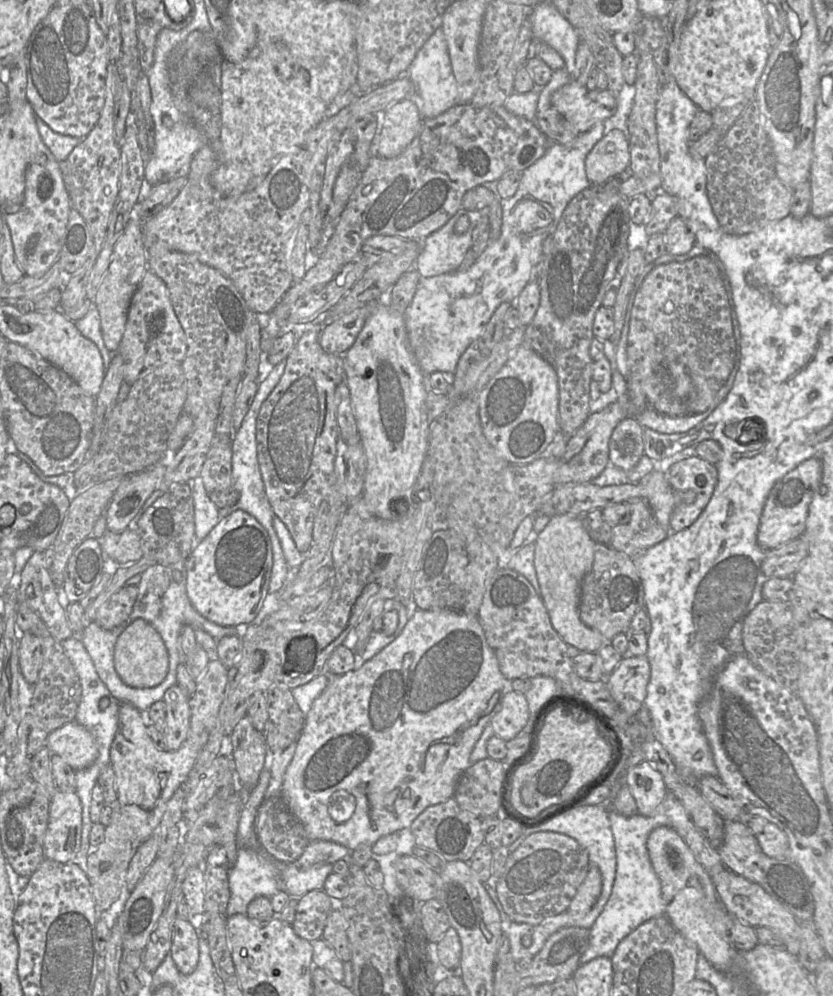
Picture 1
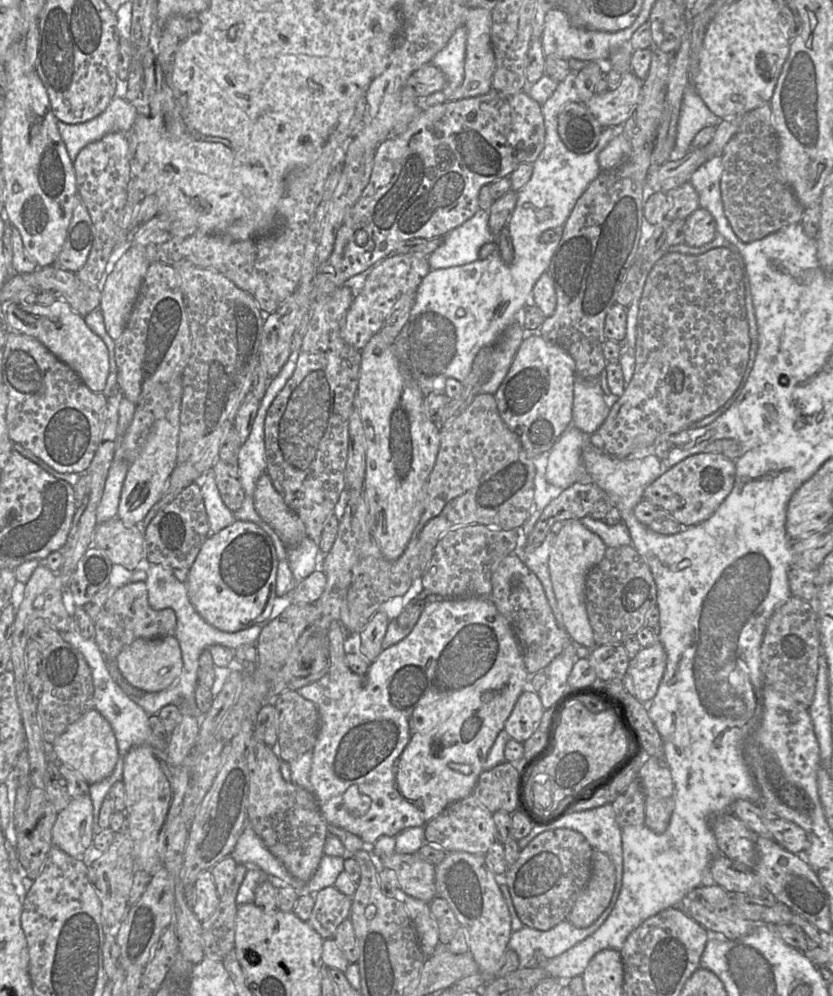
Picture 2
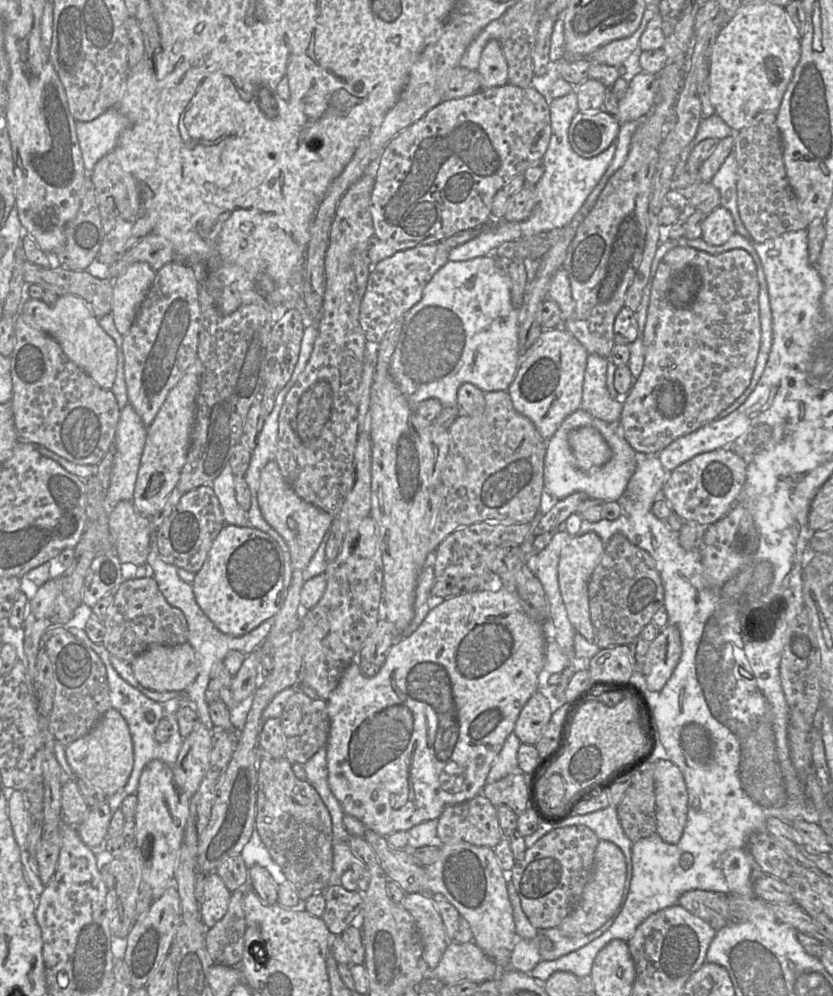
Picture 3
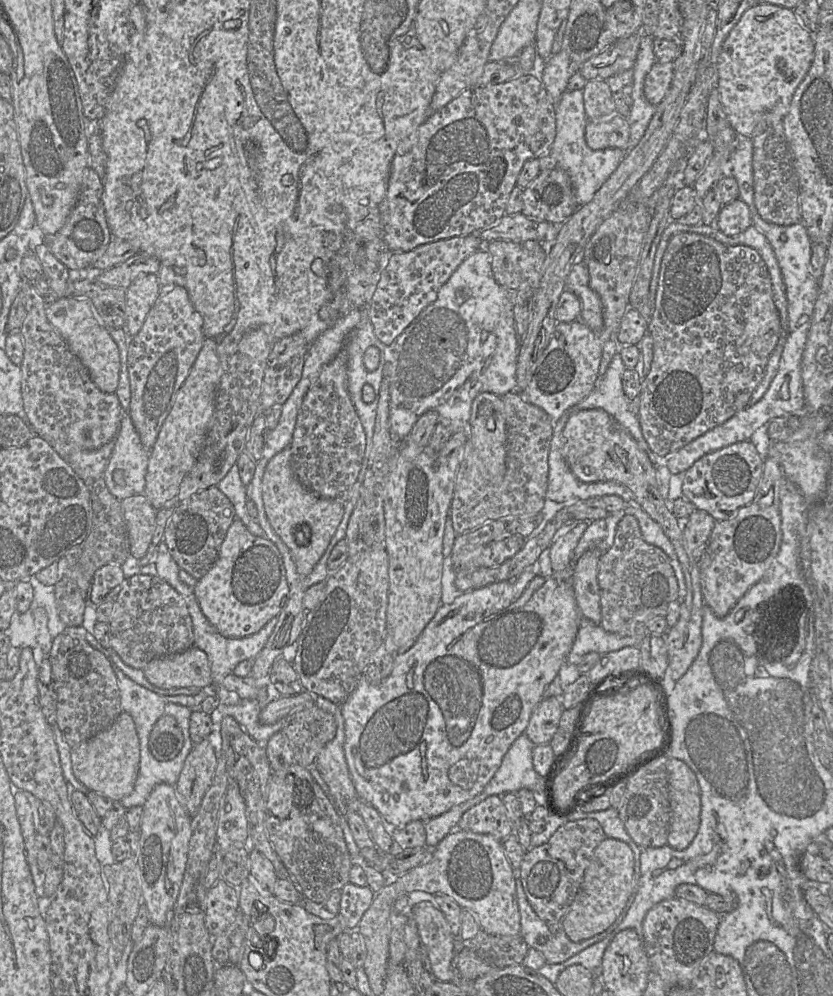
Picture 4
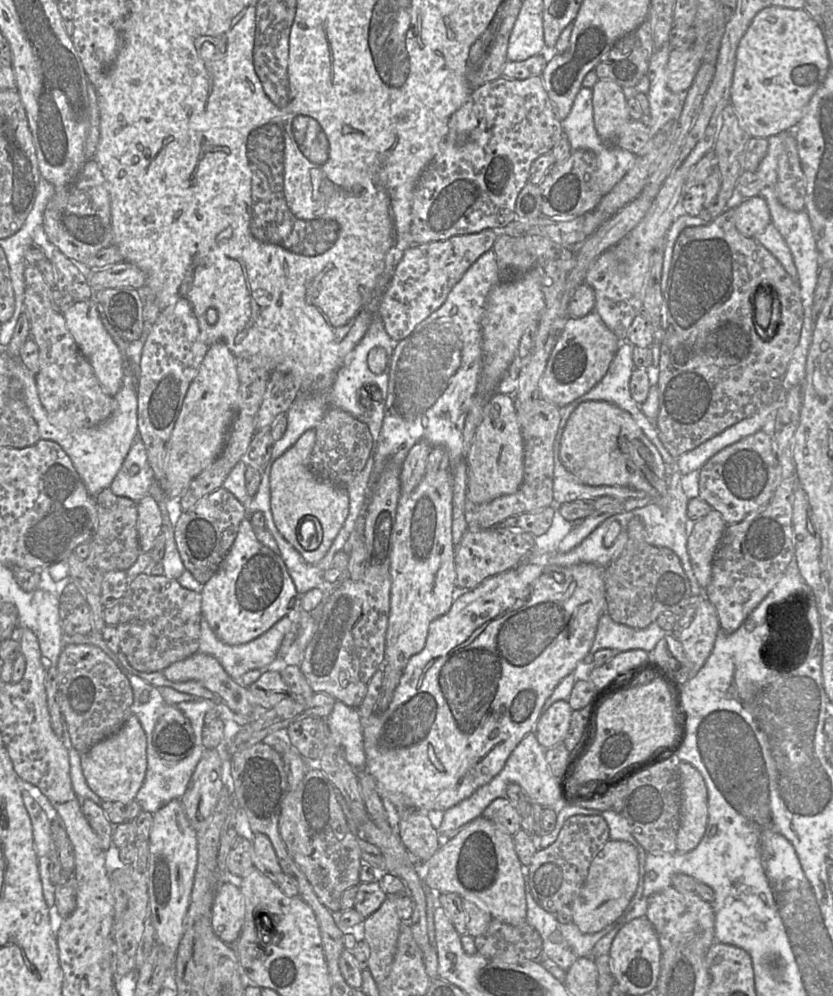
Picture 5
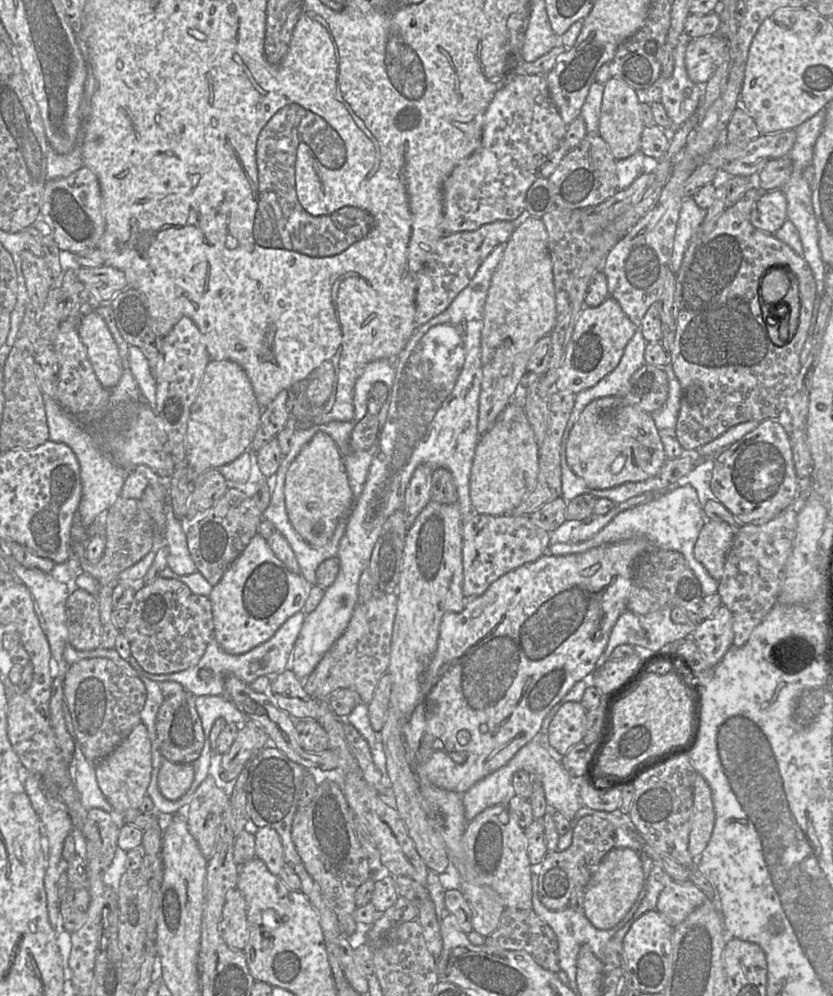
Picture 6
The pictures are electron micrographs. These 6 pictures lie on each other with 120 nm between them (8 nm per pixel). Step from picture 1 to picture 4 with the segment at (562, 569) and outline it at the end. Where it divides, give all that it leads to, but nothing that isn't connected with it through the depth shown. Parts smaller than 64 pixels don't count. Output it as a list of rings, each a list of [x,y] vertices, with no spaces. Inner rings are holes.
[[[590,549],[572,567],[572,584],[581,617],[597,625],[601,622],[598,564],[602,554],[597,549]]]

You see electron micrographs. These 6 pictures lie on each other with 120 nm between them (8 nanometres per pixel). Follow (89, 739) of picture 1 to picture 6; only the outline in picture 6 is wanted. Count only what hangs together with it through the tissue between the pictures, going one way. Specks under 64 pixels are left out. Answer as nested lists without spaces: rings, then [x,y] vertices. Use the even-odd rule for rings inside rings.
[[[140,722],[129,736],[105,759],[95,765],[99,788],[117,813],[137,810],[147,795],[151,781],[151,741],[146,726]]]

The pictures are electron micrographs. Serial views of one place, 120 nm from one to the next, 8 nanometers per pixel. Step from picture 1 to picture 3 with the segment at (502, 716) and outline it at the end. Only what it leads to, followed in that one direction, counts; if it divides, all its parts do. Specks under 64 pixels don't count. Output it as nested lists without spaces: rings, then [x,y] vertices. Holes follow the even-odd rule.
[[[536,691],[522,708],[513,733],[521,743],[536,745],[541,739],[552,716],[548,699]]]

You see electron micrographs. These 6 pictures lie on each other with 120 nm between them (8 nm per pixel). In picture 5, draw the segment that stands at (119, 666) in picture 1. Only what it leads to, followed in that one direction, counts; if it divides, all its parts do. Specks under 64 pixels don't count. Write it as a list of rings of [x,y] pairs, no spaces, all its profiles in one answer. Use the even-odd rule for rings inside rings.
[[[196,652],[184,660],[171,664],[162,673],[172,682],[201,682],[239,715],[255,716],[267,710],[256,704],[248,688],[231,678],[219,661],[211,655]]]

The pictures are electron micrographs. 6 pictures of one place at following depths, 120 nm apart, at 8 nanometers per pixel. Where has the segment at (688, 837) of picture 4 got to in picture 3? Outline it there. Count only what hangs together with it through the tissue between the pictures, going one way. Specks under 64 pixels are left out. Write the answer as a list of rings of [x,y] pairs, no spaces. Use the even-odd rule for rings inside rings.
[[[670,760],[654,762],[656,833],[669,844],[680,840],[687,820],[688,793],[680,769]]]

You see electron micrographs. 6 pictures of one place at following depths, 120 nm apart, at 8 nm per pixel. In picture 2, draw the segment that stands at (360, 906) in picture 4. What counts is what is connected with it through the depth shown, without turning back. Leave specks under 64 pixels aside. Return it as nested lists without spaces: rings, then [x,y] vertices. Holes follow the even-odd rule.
[[[334,885],[314,894],[315,904],[308,924],[323,938],[332,938],[339,924],[348,919],[352,899]]]

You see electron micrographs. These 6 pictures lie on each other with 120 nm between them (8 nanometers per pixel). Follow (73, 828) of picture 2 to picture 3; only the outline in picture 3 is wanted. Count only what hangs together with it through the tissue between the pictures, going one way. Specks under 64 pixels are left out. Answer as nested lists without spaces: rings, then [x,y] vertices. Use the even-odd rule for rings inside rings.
[[[107,802],[91,806],[86,819],[76,827],[81,840],[88,847],[100,845],[107,837],[112,813]]]

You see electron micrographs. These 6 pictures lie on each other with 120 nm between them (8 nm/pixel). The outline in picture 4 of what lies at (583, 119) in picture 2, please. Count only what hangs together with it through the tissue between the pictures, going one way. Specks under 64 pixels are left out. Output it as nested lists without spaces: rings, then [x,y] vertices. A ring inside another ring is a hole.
[[[614,114],[599,121],[589,121],[585,129],[587,145],[593,150],[626,149],[630,138],[627,118]]]

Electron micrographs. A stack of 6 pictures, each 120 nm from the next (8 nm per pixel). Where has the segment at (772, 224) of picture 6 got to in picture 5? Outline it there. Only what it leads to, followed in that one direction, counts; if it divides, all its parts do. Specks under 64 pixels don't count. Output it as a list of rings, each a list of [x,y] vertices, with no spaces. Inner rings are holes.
[[[760,195],[743,199],[733,208],[735,226],[745,236],[754,237],[771,223],[769,207]]]

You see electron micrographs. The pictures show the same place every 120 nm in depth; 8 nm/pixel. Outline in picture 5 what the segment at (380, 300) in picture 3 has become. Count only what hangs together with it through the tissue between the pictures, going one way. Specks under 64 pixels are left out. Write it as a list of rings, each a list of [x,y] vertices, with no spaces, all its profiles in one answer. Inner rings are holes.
[[[485,229],[478,233],[455,235],[408,248],[399,261],[379,308],[386,333],[400,341],[446,301],[452,288],[461,280],[470,266],[485,252],[492,249],[499,232]]]

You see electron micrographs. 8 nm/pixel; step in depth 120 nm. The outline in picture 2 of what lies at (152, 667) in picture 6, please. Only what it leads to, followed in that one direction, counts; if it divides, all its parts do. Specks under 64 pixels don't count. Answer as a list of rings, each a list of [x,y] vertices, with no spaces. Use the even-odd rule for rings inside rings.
[[[145,581],[129,582],[111,595],[94,620],[95,641],[108,660],[115,660],[119,653],[137,639],[157,639],[174,636],[177,618],[173,609],[154,610],[148,601]]]

